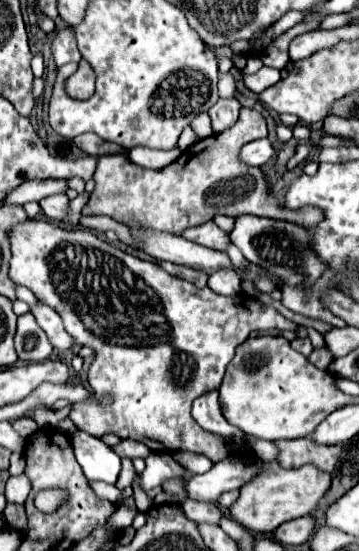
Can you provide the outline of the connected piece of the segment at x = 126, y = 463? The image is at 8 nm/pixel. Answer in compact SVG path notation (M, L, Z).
M122 459L122 469L116 483L117 488L123 491L126 487L131 486L135 475L136 472L132 460Z

